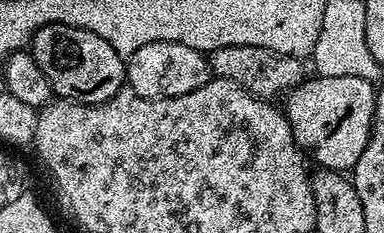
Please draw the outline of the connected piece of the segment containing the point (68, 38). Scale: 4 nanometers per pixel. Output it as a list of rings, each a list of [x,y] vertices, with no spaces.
[[[41,25],[34,32],[28,52],[48,75],[48,83],[59,98],[78,101],[81,105],[99,105],[120,92],[126,85],[126,63],[108,39],[100,39],[85,27],[75,25]]]

